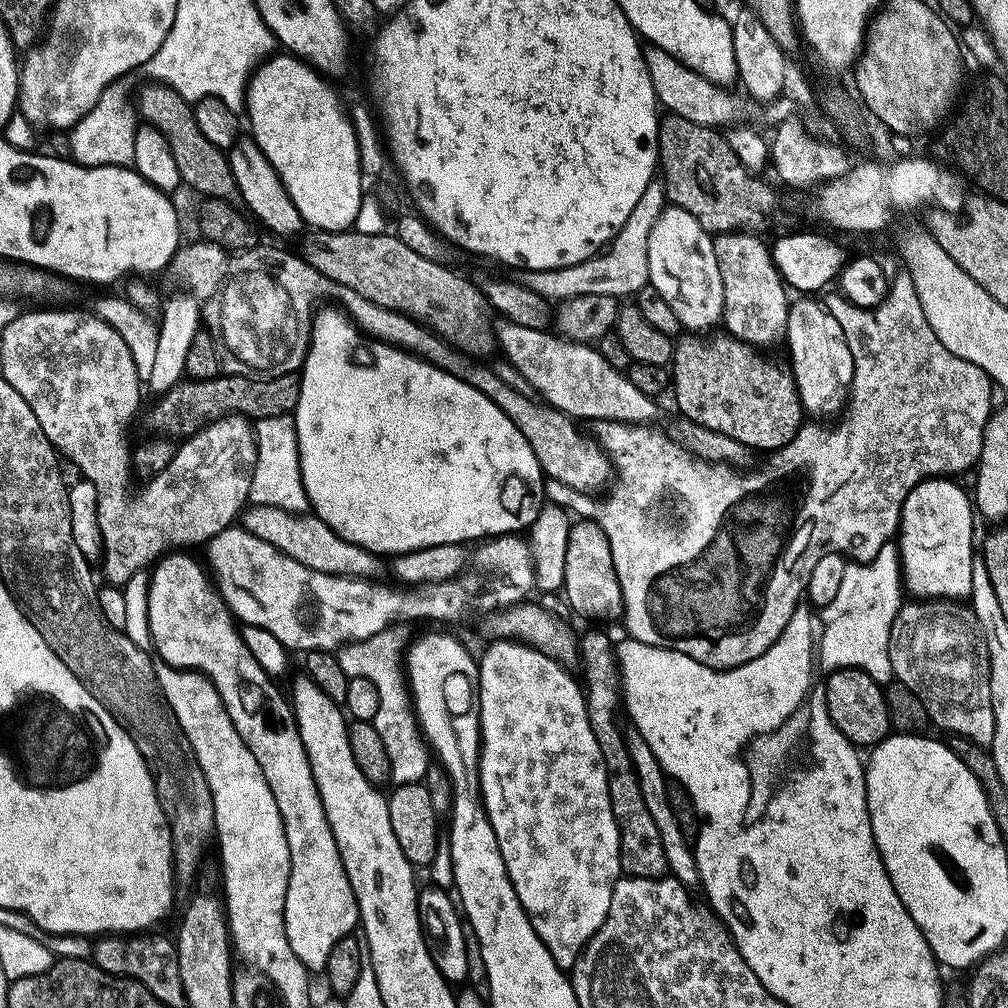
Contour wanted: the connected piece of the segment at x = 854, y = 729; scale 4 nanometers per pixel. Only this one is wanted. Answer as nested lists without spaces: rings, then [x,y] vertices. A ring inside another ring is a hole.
[[[843,668],[840,672],[833,672],[831,676],[827,677],[826,683],[828,686],[826,702],[830,710],[830,718],[834,722],[834,726],[838,726],[838,730],[842,730],[842,734],[846,734],[846,738],[851,744],[861,750],[872,750],[877,744],[883,744],[889,736],[893,735],[889,697],[886,694],[884,697],[885,689],[874,678],[870,678],[868,672],[859,672],[856,668]]]

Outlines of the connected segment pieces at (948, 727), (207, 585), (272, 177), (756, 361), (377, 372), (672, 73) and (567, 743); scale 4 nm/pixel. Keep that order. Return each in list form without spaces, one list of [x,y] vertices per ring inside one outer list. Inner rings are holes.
[[[951,600],[905,603],[890,634],[890,662],[893,677],[898,684],[900,680],[899,687],[920,697],[936,728],[938,726],[942,731],[949,732],[949,737],[969,740],[980,748],[991,749],[995,720],[990,694],[990,650],[980,631],[978,618],[967,603]]]
[[[192,554],[166,555],[151,573],[148,621],[154,652],[164,659],[161,661],[167,667],[178,668],[181,672],[198,672],[208,678],[218,690],[242,742],[246,742],[250,754],[258,758],[258,766],[262,766],[262,774],[266,774],[266,786],[270,786],[270,794],[274,794],[274,802],[278,802],[278,814],[282,814],[284,819],[286,842],[290,846],[292,869],[290,890],[286,890],[286,938],[290,938],[290,950],[298,954],[309,973],[323,973],[334,946],[361,927],[354,886],[350,886],[346,866],[342,866],[342,854],[338,850],[338,842],[334,842],[334,830],[330,830],[330,818],[326,818],[326,806],[314,782],[314,770],[310,766],[306,746],[302,746],[302,734],[296,725],[296,714],[292,711],[289,697],[285,693],[283,696],[276,685],[279,683],[262,670],[261,660],[250,654],[243,631],[238,627],[228,603],[220,597],[220,589],[216,587],[209,569],[188,555]]]
[[[239,139],[230,151],[230,163],[232,173],[236,179],[236,185],[240,191],[240,199],[243,207],[247,209],[261,225],[264,223],[276,236],[298,235],[297,237],[299,237],[301,233],[305,231],[306,225],[302,214],[298,210],[298,206],[294,206],[290,194],[278,174],[278,170],[274,170],[270,158],[266,158],[266,154],[256,145],[255,139]]]
[[[694,334],[685,335],[677,341],[672,363],[672,394],[676,396],[676,404],[683,419],[691,424],[730,437],[740,445],[745,445],[749,451],[778,453],[797,437],[806,420],[796,380],[787,367],[776,368],[770,361],[760,358],[759,351],[752,345],[723,335],[712,343],[708,338]]]
[[[343,311],[340,312],[320,312],[312,328],[310,324],[310,347],[302,369],[301,400],[294,413],[300,443],[300,469],[308,502],[315,515],[346,542],[381,558],[405,556],[407,552],[417,552],[434,546],[468,546],[471,540],[484,542],[489,538],[527,533],[540,511],[546,507],[546,477],[540,469],[534,450],[530,450],[530,442],[526,442],[518,426],[514,426],[514,422],[510,422],[510,418],[506,418],[506,414],[502,414],[502,410],[498,410],[498,406],[494,406],[494,402],[490,402],[486,394],[474,390],[474,386],[470,386],[465,380],[454,378],[449,372],[424,363],[411,352],[391,348],[388,344],[381,344],[379,340],[369,339],[366,342],[355,323]],[[324,508],[328,508],[328,516],[320,516]]]
[[[644,48],[644,61],[650,74],[650,82],[654,82],[654,94],[665,113],[686,118],[686,122],[694,122],[698,126],[706,126],[717,130],[723,129],[723,124],[732,124],[736,120],[736,100],[731,96],[731,91],[725,90],[717,84],[711,84],[704,76],[692,72],[676,60],[666,50]]]
[[[496,642],[493,648],[479,661],[480,682],[478,685],[478,703],[480,705],[480,795],[484,809],[488,812],[490,822],[494,826],[494,834],[498,838],[498,846],[502,850],[502,858],[506,862],[506,870],[510,874],[510,882],[518,894],[518,902],[522,902],[524,912],[530,918],[538,938],[550,950],[554,962],[565,970],[576,967],[585,946],[602,930],[606,918],[610,914],[610,902],[614,898],[616,885],[622,879],[620,870],[620,822],[614,818],[614,806],[610,802],[610,786],[608,771],[602,758],[602,746],[598,746],[598,738],[594,738],[594,730],[588,717],[588,702],[581,685],[569,675],[569,669],[558,661],[552,660],[536,648],[519,642]]]

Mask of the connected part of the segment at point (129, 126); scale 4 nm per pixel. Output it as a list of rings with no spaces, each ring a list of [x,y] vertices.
[[[124,86],[107,88],[94,110],[86,114],[82,123],[71,129],[71,159],[84,168],[127,168],[135,165],[134,142],[138,127],[138,112],[128,101],[128,92]]]

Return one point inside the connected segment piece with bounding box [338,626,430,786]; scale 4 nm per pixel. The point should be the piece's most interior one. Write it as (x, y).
(379, 660)

